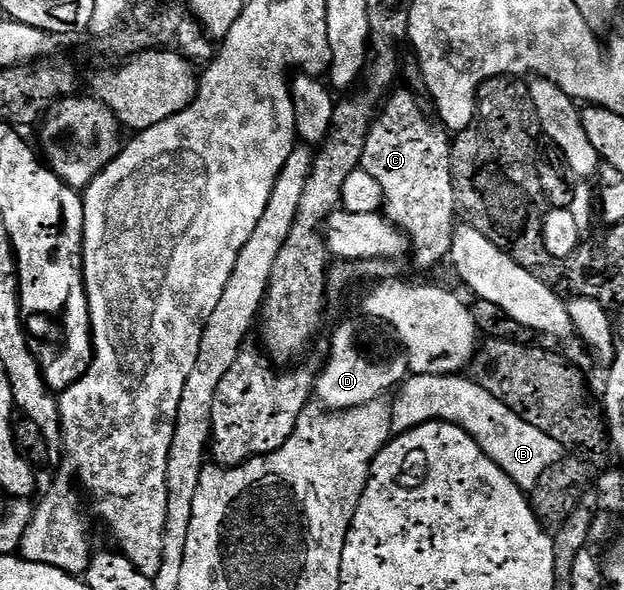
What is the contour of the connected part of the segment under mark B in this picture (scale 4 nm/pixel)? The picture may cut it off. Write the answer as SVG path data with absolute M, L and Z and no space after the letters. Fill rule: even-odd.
M463 374L453 376L416 376L408 375L402 384L398 385L394 393L395 400L391 404L391 430L398 434L407 432L422 424L428 424L434 420L440 420L446 424L457 426L468 432L485 450L518 488L530 490L537 486L537 478L553 466L553 462L562 460L565 453L563 447L553 438L549 438L537 426L529 426L509 406L497 402L489 390L477 386ZM396 395L396 396L395 396Z

